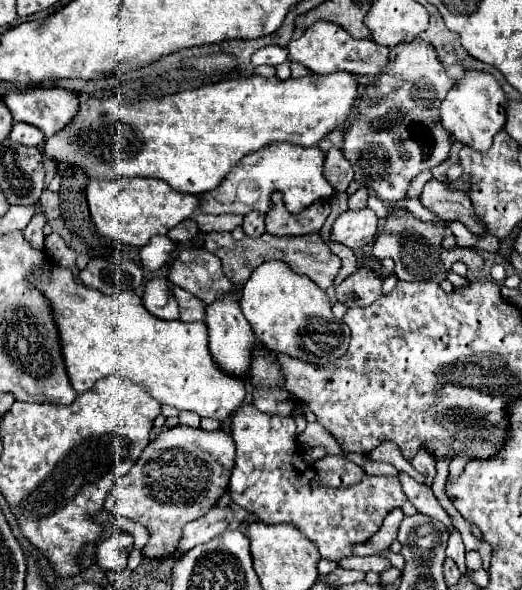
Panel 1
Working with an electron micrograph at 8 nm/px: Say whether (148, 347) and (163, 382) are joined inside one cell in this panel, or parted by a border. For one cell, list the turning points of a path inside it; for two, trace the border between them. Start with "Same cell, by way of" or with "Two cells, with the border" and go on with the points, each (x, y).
Same cell, by way of (165, 363)

